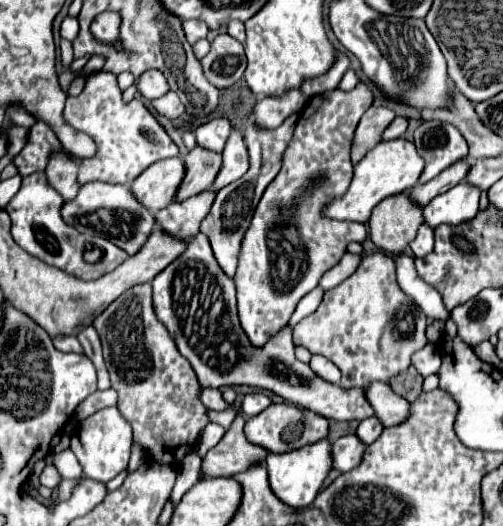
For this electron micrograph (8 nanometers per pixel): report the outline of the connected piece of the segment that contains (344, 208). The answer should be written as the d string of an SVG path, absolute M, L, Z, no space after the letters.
M395 138L395 140L385 140L379 142L375 148L371 148L365 158L355 166L355 176L353 182L347 190L345 196L339 200L333 200L323 214L335 220L351 220L351 222L363 222L367 224L371 218L371 210L387 196L399 194L407 188L413 188L423 172L423 158L417 154L417 148L413 142L405 138Z

